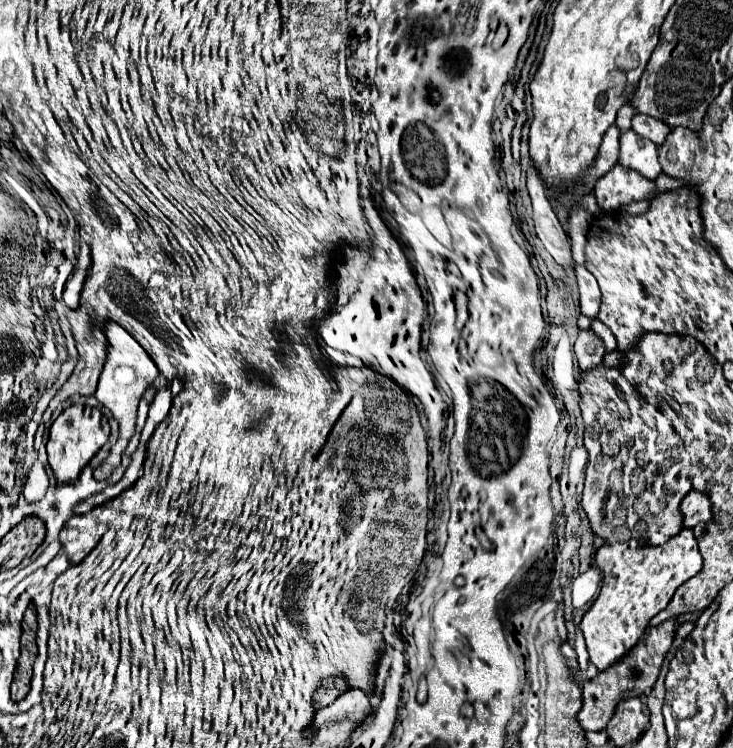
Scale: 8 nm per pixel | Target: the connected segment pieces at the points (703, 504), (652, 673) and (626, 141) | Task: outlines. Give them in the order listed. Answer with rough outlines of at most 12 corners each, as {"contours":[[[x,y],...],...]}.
{"contours":[[[689,491],[681,501],[687,529],[711,519],[709,497]],[[675,619],[613,669],[583,685],[577,719],[603,731],[615,705],[651,691],[675,635]],[[621,133],[619,163],[647,179],[661,175],[657,145]]]}

